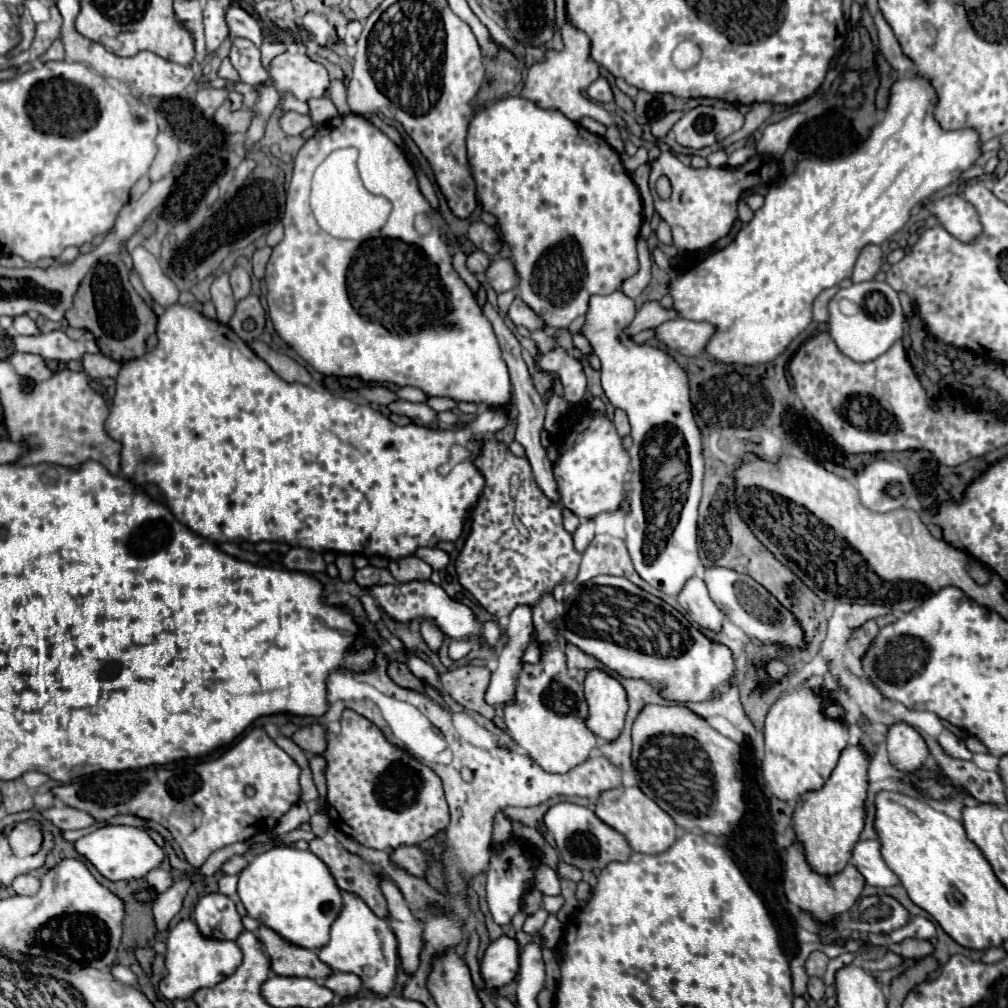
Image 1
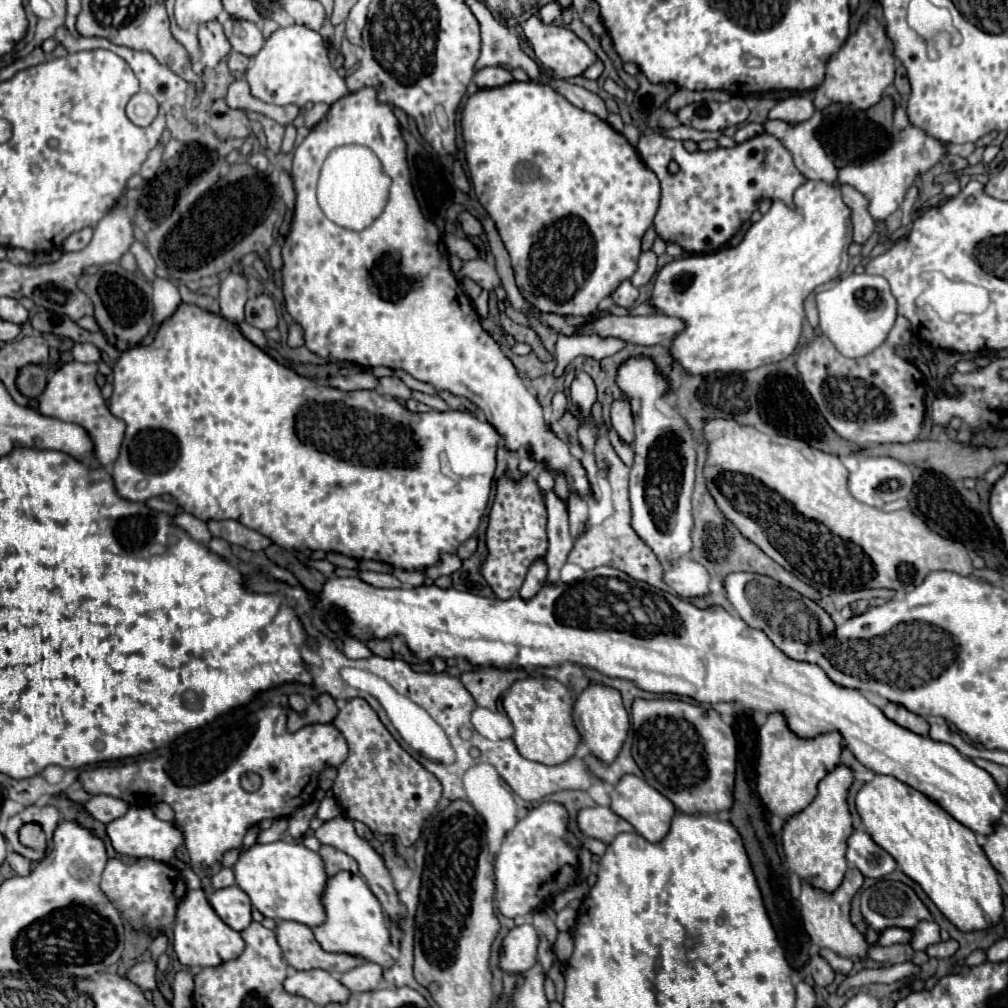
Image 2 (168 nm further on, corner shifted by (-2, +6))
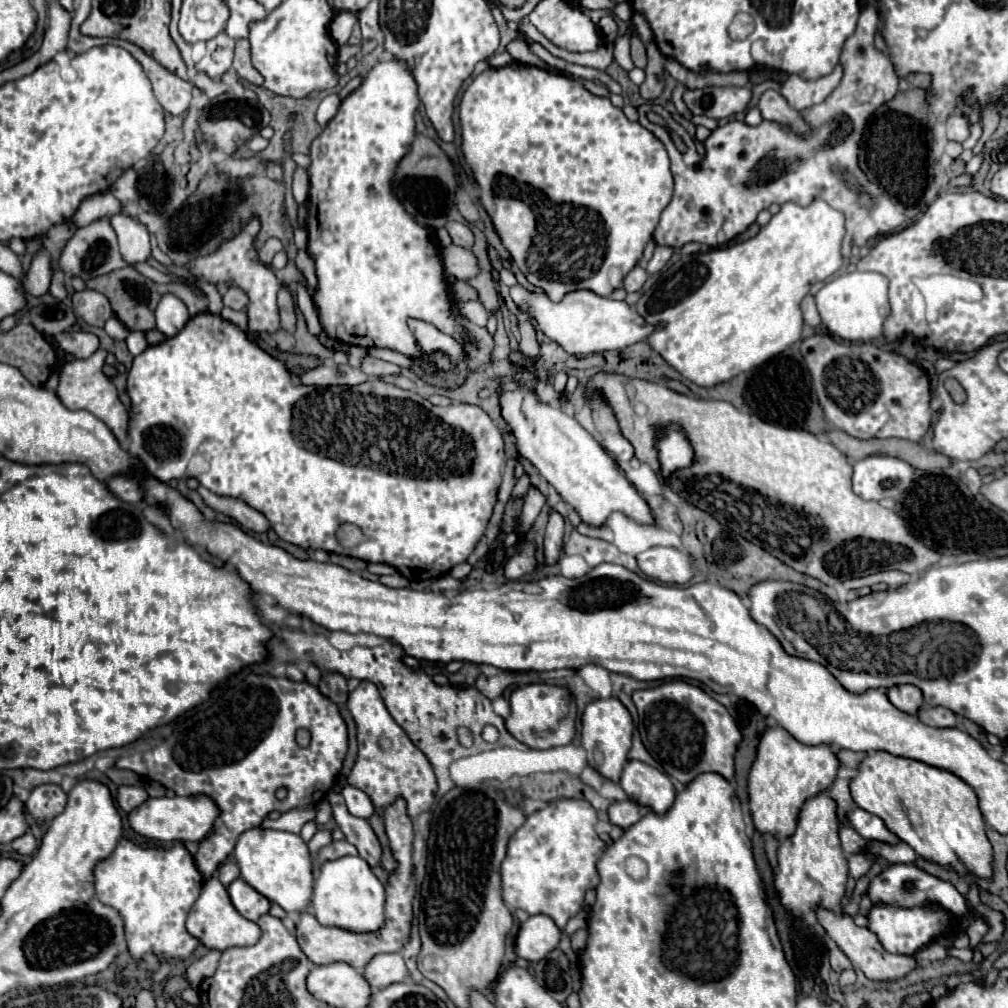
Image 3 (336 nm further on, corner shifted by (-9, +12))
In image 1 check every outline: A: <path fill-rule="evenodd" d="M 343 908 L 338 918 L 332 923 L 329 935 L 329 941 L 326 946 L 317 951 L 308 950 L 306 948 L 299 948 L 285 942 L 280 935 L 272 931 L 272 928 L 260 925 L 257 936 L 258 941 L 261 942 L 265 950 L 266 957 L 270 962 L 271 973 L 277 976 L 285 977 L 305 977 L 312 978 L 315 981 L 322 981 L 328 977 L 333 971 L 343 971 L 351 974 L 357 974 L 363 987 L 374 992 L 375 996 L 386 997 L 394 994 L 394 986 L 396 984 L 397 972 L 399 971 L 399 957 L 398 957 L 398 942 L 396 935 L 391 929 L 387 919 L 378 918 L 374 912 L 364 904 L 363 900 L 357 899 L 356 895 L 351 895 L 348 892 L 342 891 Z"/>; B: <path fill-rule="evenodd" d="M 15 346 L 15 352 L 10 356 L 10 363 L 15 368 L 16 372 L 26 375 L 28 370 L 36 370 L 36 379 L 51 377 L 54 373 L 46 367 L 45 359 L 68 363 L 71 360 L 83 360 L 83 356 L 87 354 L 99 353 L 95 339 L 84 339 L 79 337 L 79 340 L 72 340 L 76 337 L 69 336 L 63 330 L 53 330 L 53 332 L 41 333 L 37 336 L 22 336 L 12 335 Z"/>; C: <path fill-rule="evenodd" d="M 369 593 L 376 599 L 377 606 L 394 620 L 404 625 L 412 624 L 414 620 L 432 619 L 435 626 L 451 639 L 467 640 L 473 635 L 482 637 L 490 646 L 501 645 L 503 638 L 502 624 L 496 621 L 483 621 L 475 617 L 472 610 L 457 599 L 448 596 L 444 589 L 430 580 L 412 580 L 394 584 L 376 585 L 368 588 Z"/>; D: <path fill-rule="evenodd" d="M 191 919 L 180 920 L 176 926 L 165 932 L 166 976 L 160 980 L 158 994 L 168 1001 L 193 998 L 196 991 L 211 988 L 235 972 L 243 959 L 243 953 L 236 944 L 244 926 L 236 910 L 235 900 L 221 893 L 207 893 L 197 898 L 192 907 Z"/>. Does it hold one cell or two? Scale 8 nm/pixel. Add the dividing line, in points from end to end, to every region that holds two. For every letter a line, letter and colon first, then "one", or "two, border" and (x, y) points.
A: two, border (317, 951), (317, 956), (333, 970)
B: two, border (15, 351), (37, 353), (45, 358)
C: one
D: two, border (191, 919), (199, 932), (205, 937), (234, 941)

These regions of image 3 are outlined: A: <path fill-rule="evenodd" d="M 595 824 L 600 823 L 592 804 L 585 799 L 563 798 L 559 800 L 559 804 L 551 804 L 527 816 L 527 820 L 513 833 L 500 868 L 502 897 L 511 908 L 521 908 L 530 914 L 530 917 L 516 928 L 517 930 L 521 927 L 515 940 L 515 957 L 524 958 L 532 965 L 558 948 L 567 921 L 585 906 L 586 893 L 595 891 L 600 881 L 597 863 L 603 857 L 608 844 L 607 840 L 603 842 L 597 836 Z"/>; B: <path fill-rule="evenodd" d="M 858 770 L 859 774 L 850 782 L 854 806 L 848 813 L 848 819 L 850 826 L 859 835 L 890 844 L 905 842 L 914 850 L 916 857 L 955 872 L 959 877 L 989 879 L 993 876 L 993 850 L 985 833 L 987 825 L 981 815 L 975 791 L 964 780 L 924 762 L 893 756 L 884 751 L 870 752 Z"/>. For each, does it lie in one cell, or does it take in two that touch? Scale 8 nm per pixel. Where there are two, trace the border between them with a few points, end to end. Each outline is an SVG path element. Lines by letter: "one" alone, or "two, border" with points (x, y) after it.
A: two, border (530, 915), (544, 913), (561, 931)
B: two, border (854, 806), (862, 807), (876, 815), (900, 840)

